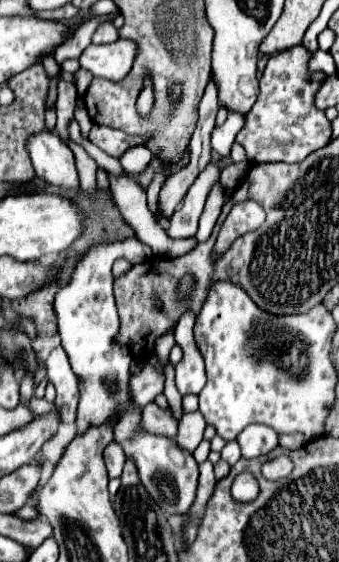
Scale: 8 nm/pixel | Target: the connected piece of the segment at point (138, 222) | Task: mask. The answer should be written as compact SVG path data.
M108 175L108 177L110 177L110 183L112 183L110 185L112 187L112 197L114 197L114 203L116 203L118 211L120 211L122 221L136 231L136 237L142 243L152 247L154 255L158 255L158 257L166 257L166 255L168 257L178 257L178 255L190 253L190 249L194 249L194 245L198 245L198 241L194 241L194 237L190 241L174 241L174 239L170 239L166 235L164 225L154 223L154 215L150 215L150 209L146 205L146 191L132 177L122 177L122 179L120 177L112 177L112 175Z

